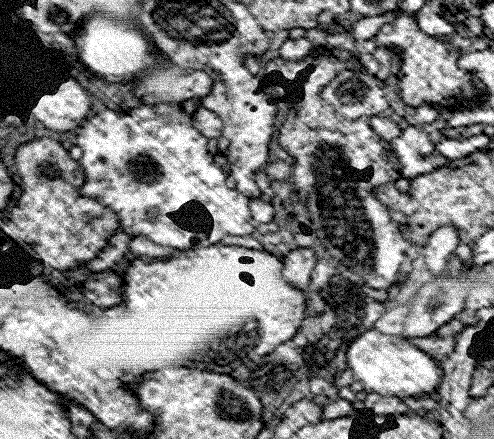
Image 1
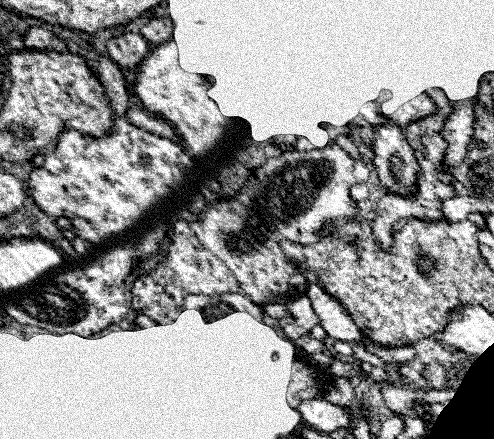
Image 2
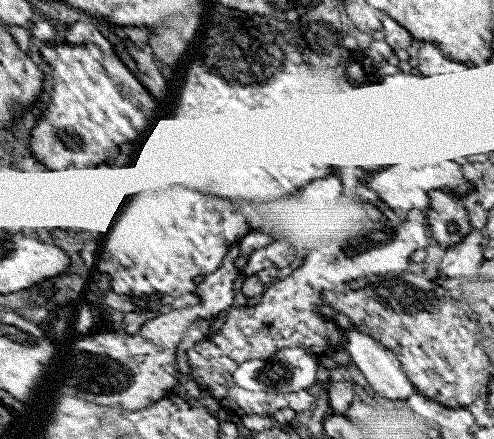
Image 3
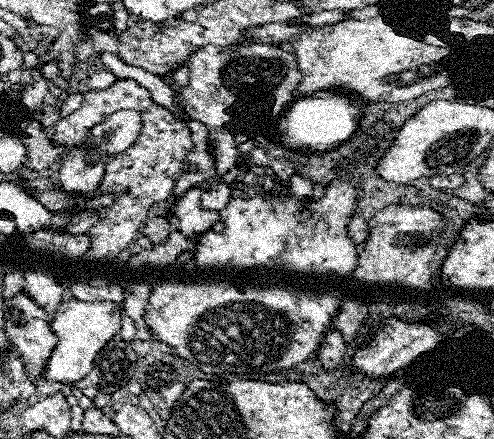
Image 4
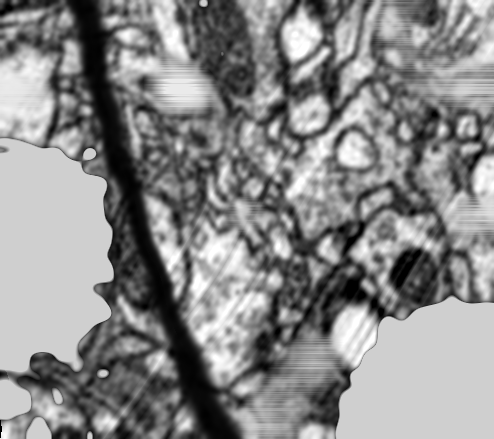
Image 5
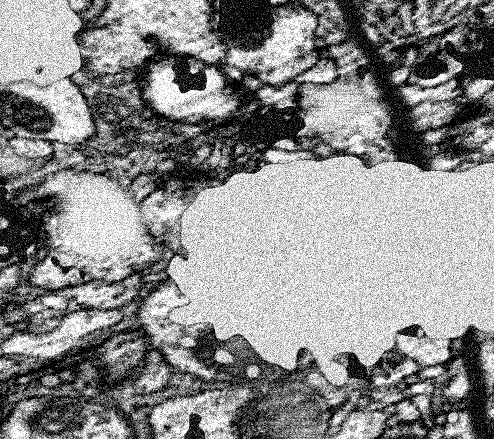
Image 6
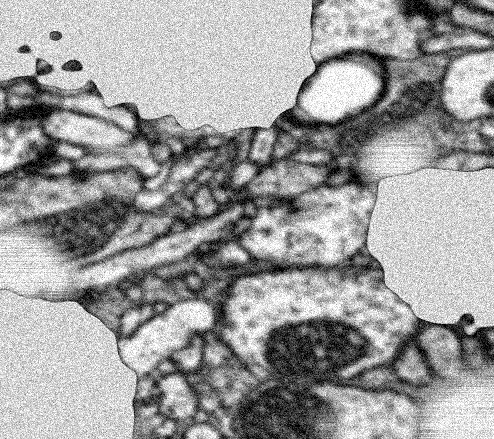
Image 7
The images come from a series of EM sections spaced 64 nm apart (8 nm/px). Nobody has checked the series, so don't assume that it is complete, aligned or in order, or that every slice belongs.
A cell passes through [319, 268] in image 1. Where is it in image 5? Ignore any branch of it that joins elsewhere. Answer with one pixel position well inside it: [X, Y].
[147, 128]

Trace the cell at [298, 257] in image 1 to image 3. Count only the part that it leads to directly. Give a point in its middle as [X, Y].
[319, 195]

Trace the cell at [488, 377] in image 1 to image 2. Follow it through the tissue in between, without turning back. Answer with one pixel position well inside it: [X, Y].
[484, 124]

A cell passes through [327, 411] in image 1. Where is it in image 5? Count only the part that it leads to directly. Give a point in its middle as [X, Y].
[67, 103]

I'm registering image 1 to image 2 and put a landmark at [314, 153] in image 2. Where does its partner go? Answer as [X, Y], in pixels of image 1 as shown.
[358, 277]

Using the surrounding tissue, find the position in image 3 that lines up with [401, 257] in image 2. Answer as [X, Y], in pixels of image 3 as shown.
[453, 315]

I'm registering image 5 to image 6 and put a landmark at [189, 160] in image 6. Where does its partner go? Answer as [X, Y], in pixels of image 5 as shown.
[281, 332]

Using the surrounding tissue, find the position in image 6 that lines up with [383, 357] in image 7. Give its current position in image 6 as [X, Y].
[172, 366]

